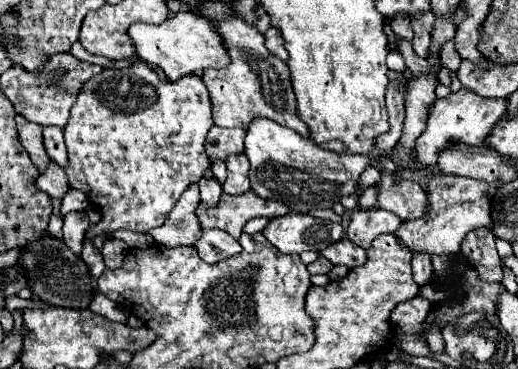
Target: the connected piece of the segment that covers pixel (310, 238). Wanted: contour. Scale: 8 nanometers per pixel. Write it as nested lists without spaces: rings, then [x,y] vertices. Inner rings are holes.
[[[287,213],[269,219],[263,235],[285,255],[299,255],[303,251],[321,253],[327,245],[343,237],[343,227],[339,223],[315,219],[311,215]]]

